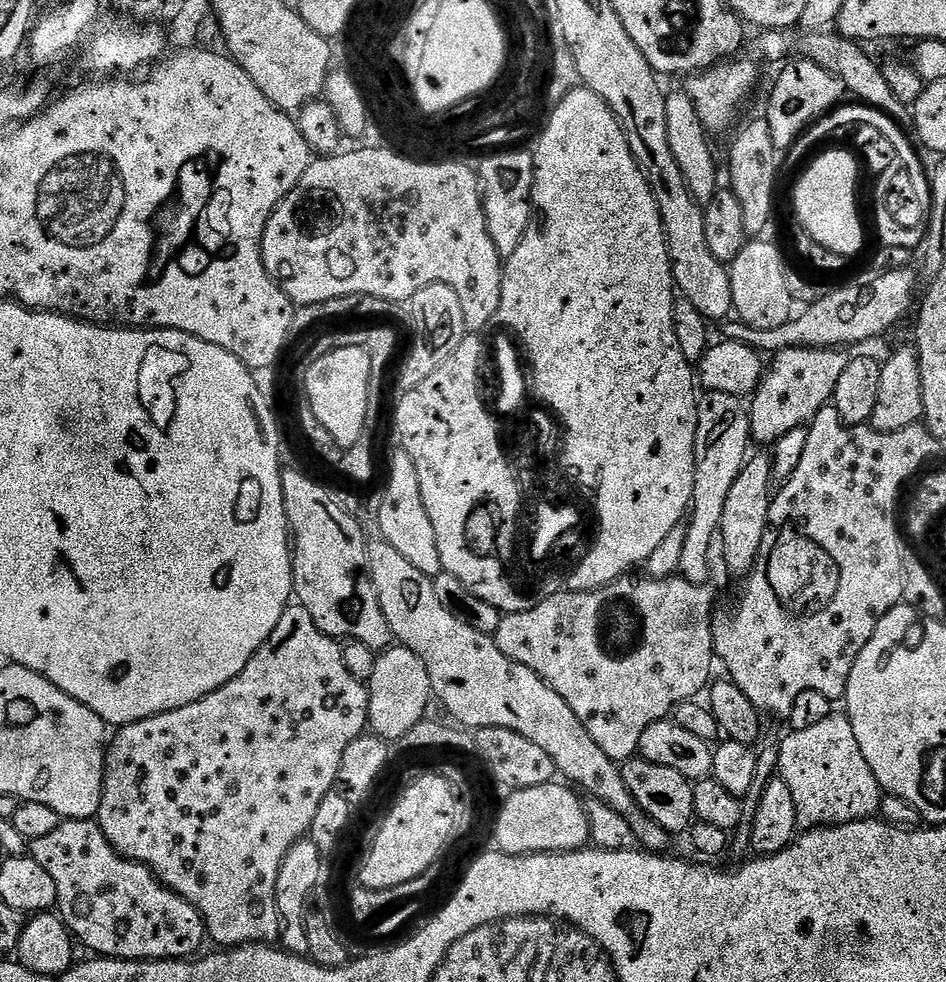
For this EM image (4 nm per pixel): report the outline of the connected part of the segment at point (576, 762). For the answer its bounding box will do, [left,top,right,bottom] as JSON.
[368,542,670,853]

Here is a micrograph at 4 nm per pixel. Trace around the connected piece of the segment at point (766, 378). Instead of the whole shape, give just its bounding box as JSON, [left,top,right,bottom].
[747,348,850,444]

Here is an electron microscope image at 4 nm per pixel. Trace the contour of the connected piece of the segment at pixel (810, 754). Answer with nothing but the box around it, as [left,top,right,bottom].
[778,714,882,829]

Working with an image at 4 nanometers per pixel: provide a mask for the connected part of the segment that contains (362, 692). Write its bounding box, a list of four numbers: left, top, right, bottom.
[98,602,368,946]

